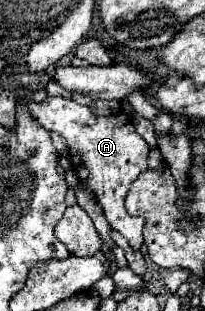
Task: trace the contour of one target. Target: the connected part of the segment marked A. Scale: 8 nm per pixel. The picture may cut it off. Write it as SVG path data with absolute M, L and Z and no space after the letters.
M47 97L43 103L29 101L29 111L47 131L57 131L67 139L77 177L95 193L109 225L117 229L133 249L139 249L143 245L145 219L131 217L125 211L125 195L133 179L137 179L139 173L147 171L149 145L137 135L131 117L127 117L125 113L97 117L89 107L65 97Z

